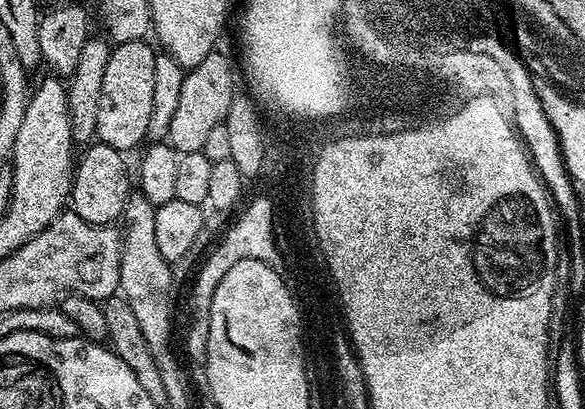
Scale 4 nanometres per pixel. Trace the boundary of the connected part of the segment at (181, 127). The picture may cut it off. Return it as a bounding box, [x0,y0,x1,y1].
[168,51,236,154]

